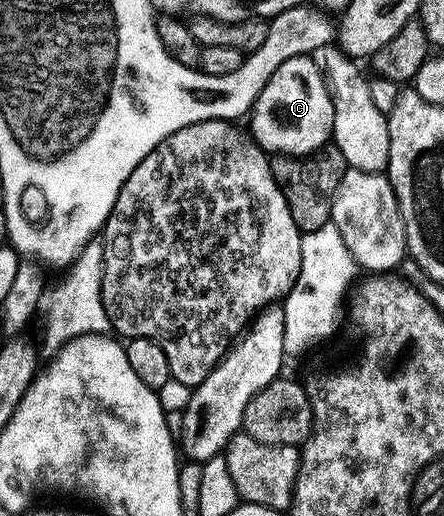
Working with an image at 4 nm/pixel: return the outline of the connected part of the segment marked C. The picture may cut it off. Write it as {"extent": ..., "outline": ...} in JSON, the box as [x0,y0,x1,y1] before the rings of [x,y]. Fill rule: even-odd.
{"extent":[247,56,333,154],"outline":[[[302,56],[292,58],[283,64],[267,80],[263,92],[253,101],[253,108],[248,115],[247,123],[253,129],[253,138],[262,151],[279,154],[311,154],[319,147],[326,145],[333,136],[333,96],[329,92],[329,87],[325,81],[322,67],[313,63],[312,57]]]}

